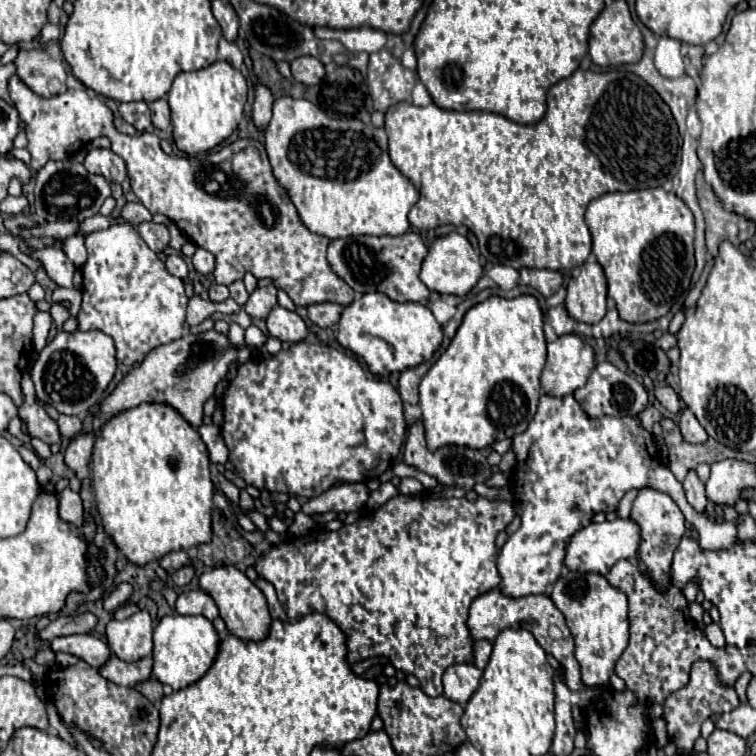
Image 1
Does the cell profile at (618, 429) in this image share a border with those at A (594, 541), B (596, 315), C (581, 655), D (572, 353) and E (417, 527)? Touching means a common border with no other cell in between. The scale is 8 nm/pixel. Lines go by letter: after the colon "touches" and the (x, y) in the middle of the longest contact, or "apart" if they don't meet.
A: touches (569, 539)
B: apart
C: touches (555, 580)
D: touches (556, 396)
E: touches (497, 569)

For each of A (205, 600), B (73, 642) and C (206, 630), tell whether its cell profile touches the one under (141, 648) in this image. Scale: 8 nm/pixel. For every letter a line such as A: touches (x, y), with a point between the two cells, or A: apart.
A: apart
B: touches (108, 646)
C: touches (152, 640)

